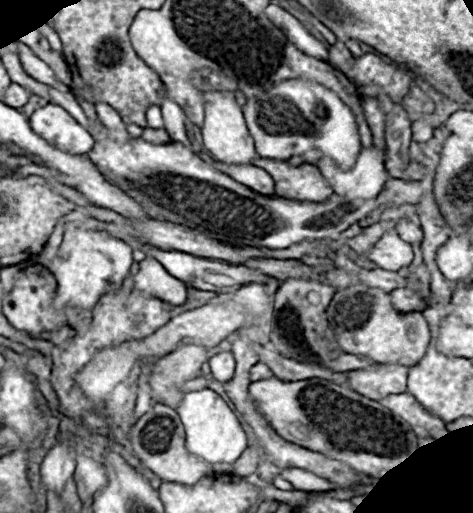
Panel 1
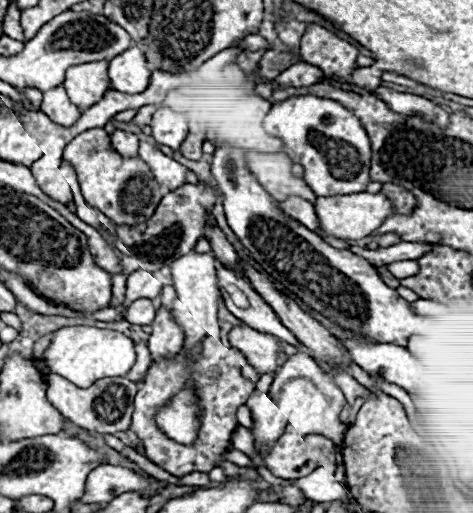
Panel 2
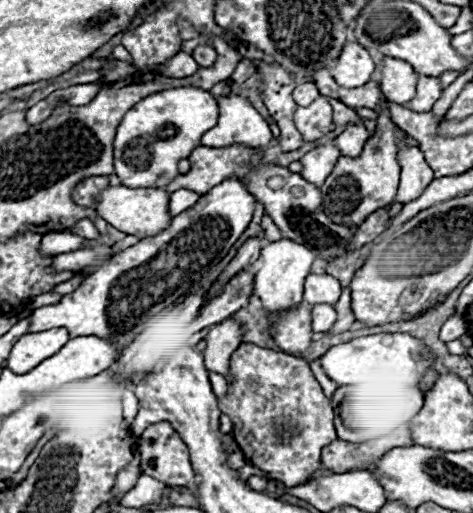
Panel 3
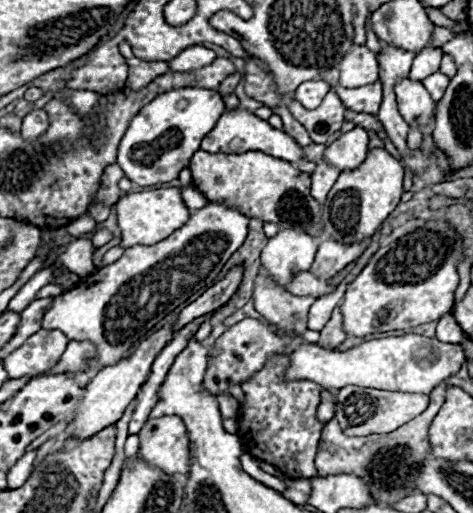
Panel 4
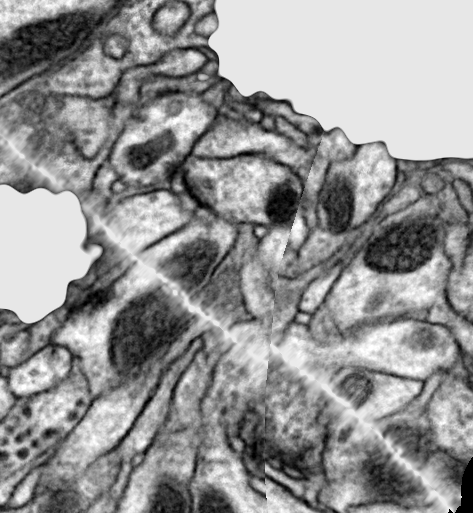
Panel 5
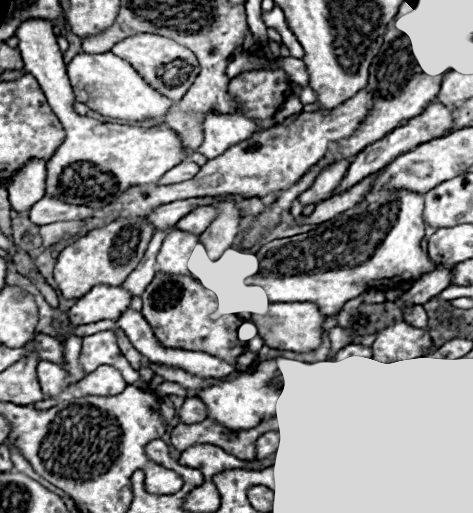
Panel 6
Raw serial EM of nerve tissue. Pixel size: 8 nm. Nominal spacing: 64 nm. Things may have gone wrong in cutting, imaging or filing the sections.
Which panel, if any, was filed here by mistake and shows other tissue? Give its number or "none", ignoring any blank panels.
none

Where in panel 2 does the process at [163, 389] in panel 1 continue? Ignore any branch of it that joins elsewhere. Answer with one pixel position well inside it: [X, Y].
[166, 340]

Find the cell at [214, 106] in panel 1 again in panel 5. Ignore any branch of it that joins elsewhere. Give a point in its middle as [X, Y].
[140, 221]

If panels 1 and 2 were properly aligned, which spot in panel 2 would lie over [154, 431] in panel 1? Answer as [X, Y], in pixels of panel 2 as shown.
[115, 405]

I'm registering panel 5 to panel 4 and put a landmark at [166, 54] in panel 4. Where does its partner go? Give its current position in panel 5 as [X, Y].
[158, 57]

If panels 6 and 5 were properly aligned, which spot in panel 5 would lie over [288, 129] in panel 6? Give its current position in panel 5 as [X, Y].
[243, 411]

